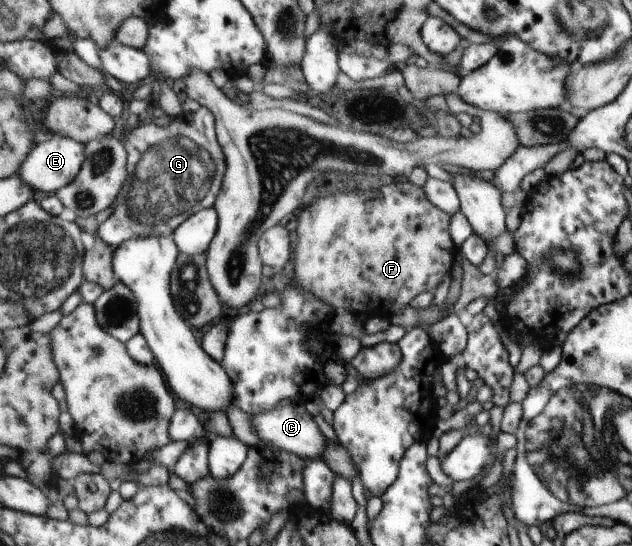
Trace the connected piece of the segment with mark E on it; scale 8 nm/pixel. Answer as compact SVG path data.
M54 134L50 140L37 144L27 161L23 161L20 178L27 182L39 195L56 194L74 182L82 172L86 160L86 146L70 137Z

